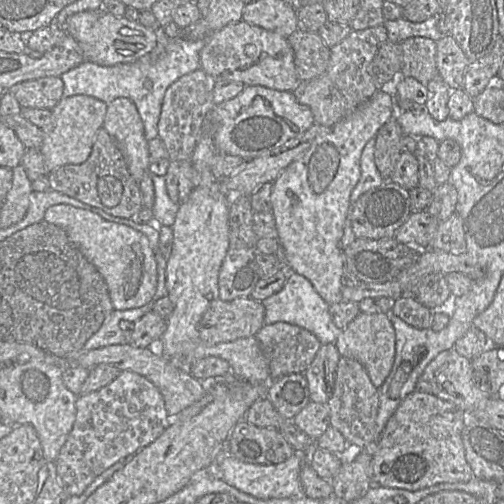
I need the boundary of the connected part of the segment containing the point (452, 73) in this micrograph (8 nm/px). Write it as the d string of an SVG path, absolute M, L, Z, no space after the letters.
M445 35L436 41L438 75L451 90L462 88L464 73L469 63L467 56L451 35Z

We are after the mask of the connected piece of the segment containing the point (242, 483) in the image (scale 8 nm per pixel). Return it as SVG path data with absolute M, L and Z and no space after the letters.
M229 439L224 441L224 449L214 457L214 463L221 465L224 481L258 499L288 498L305 495L300 481L300 471L304 463L308 463L308 455L294 453L283 462L271 465L246 463L234 457L229 451Z

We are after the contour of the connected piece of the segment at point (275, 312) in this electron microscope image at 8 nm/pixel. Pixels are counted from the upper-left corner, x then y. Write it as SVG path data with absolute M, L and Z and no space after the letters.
M288 272L284 287L262 301L265 307L265 324L286 322L313 333L322 345L335 343L342 329L338 328L330 315L329 304L319 295L313 284L298 273Z

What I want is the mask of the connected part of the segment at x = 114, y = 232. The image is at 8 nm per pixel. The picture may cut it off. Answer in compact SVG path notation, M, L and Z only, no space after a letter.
M68 204L49 207L44 219L64 229L82 255L96 267L107 285L115 310L138 308L151 300L157 288L157 262L143 233Z

